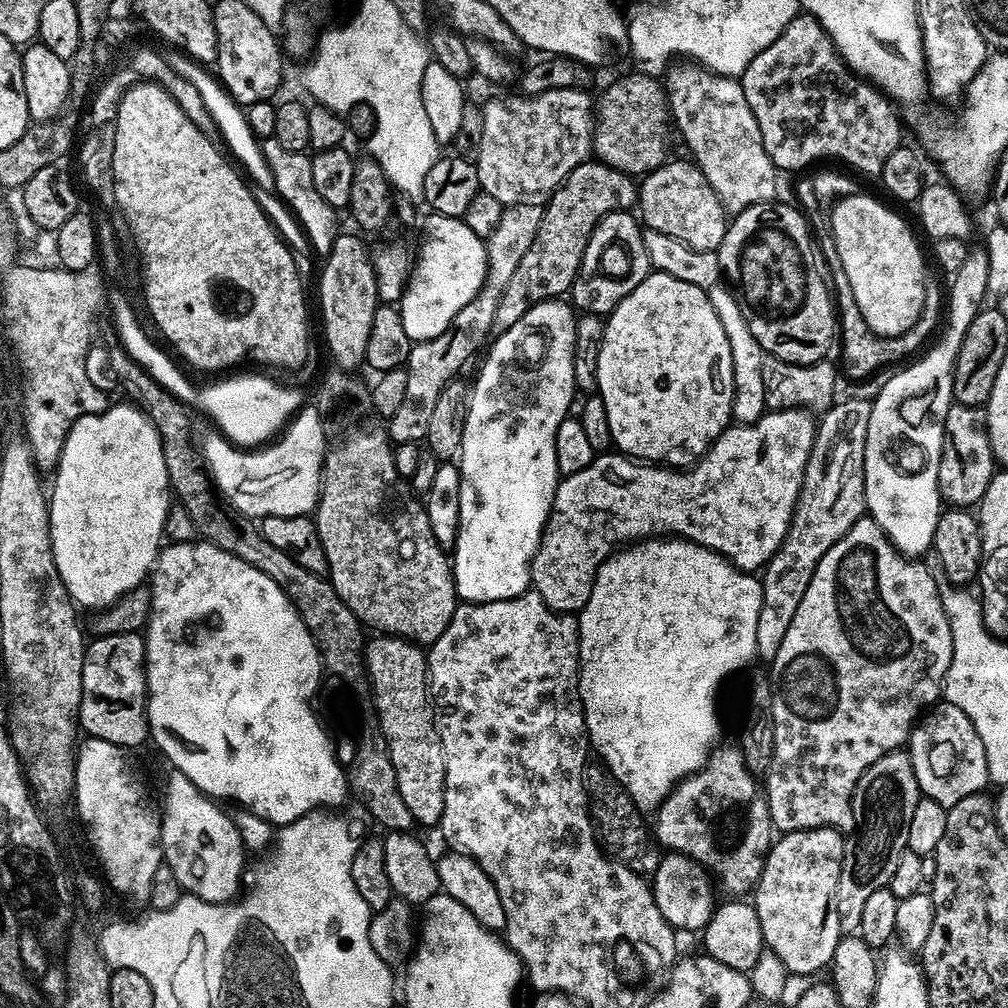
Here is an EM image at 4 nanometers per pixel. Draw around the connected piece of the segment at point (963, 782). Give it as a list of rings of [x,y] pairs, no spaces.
[[[947,702],[937,703],[913,727],[906,751],[912,761],[914,778],[921,793],[934,802],[951,806],[962,802],[962,798],[973,796],[975,792],[984,792],[989,787],[988,763],[982,738],[978,738],[974,722],[970,722],[970,718],[966,718],[966,714],[958,710],[958,706]]]

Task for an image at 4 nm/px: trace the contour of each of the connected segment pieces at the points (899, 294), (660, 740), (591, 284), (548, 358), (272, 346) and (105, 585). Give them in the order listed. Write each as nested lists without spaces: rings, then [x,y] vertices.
[[[857,194],[841,196],[832,208],[830,229],[834,242],[837,243],[838,255],[841,258],[842,270],[845,271],[843,283],[855,299],[866,325],[874,334],[896,336],[911,330],[923,310],[923,274],[926,269],[924,256],[920,253],[920,244],[908,224],[892,208],[887,208],[880,200],[872,196]]]
[[[649,538],[633,542],[613,551],[596,572],[590,590],[590,598],[578,613],[580,630],[580,705],[584,707],[584,725],[588,731],[588,742],[593,753],[601,756],[603,767],[630,794],[630,798],[645,814],[655,813],[660,804],[672,793],[675,785],[685,776],[703,768],[720,740],[720,708],[716,705],[716,695],[720,687],[739,668],[747,666],[756,656],[756,631],[758,630],[758,610],[762,610],[762,583],[753,573],[735,568],[719,552],[710,550],[692,540],[683,538]]]
[[[628,210],[606,214],[586,242],[580,269],[572,283],[571,303],[581,313],[603,317],[613,312],[618,302],[648,277],[649,271],[641,221]]]
[[[563,299],[543,300],[538,306],[526,310],[510,330],[499,333],[487,345],[483,353],[484,361],[480,364],[480,373],[470,384],[468,397],[468,413],[466,414],[466,426],[462,430],[462,446],[458,457],[460,469],[460,485],[462,490],[458,493],[458,530],[456,541],[450,549],[450,563],[452,565],[452,577],[456,587],[456,595],[465,604],[481,604],[482,602],[498,602],[518,598],[524,592],[529,591],[532,582],[532,559],[540,545],[540,539],[544,533],[544,527],[548,521],[548,515],[552,513],[552,503],[556,487],[560,485],[561,475],[558,470],[558,454],[556,453],[556,439],[558,438],[558,426],[569,419],[572,408],[572,399],[578,396],[576,379],[574,378],[574,338],[576,337],[576,317],[571,303]]]
[[[153,82],[136,83],[124,92],[112,128],[112,145],[116,208],[124,215],[124,220],[128,223],[137,246],[140,247],[140,256],[144,259],[144,300],[148,303],[148,312],[152,315],[157,330],[176,347],[175,355],[184,364],[185,362],[193,364],[204,372],[220,372],[223,368],[232,370],[236,368],[235,364],[240,364],[243,360],[253,360],[256,364],[273,364],[276,368],[302,367],[308,360],[308,308],[304,305],[303,288],[305,285],[295,268],[291,248],[281,239],[280,233],[273,227],[266,213],[260,209],[258,201],[253,196],[253,189],[248,184],[249,189],[244,185],[245,177],[239,171],[236,173],[232,169],[233,161],[223,151],[220,153],[218,145],[210,142],[209,138],[190,122],[182,107],[178,106],[178,102],[162,85]]]
[[[131,402],[123,403],[113,403],[105,412],[86,414],[72,421],[70,430],[66,434],[66,442],[62,446],[60,460],[56,463],[54,469],[56,481],[53,482],[52,488],[50,484],[48,525],[50,526],[54,566],[58,566],[58,574],[62,578],[66,590],[72,595],[72,603],[81,609],[103,610],[108,608],[115,600],[122,598],[122,594],[134,590],[139,584],[143,584],[149,579],[152,566],[155,564],[157,556],[160,555],[160,549],[166,540],[164,527],[166,526],[168,512],[174,507],[172,487],[166,474],[166,458],[162,454],[162,442],[158,430],[154,430],[154,422],[150,422],[150,418],[141,408],[136,407]]]

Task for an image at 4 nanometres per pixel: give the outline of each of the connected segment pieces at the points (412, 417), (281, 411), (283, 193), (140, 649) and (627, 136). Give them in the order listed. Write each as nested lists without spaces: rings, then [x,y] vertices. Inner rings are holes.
[[[514,204],[505,207],[498,227],[484,245],[486,278],[476,297],[462,306],[458,314],[454,314],[450,326],[446,326],[446,330],[442,330],[438,338],[413,343],[406,365],[406,402],[402,402],[402,406],[398,406],[398,410],[394,410],[394,414],[386,420],[386,435],[393,445],[427,441],[430,417],[438,402],[438,394],[442,394],[444,387],[463,373],[460,371],[467,366],[468,359],[476,351],[479,353],[485,341],[493,335],[494,310],[498,310],[498,302],[502,302],[502,290],[506,290],[518,262],[522,262],[526,250],[530,250],[530,242],[534,242],[534,234],[538,234],[538,222],[542,222],[543,213],[544,209],[539,204]]]
[[[184,372],[178,380],[178,388],[170,389],[169,393],[187,407],[196,408],[212,418],[221,435],[237,447],[259,447],[273,439],[287,425],[288,420],[303,405],[304,398],[300,391],[275,383],[262,374],[236,374],[227,375],[230,377],[212,384],[196,386]]]
[[[275,138],[263,141],[262,149],[264,158],[273,172],[276,183],[275,191],[299,221],[299,225],[311,245],[311,251],[316,254],[318,252],[320,254],[328,253],[338,235],[337,213],[324,201],[322,194],[318,194],[318,190],[314,190],[314,178],[310,175],[311,159],[305,153],[285,150]]]
[[[140,632],[130,634],[110,634],[96,636],[84,649],[84,665],[82,666],[82,702],[80,703],[79,727],[84,728],[89,737],[105,739],[125,750],[133,750],[143,740],[149,739],[148,731],[148,679],[144,669],[146,646]]]
[[[632,70],[629,76],[618,77],[600,98],[598,96],[592,151],[601,164],[622,170],[633,178],[643,178],[669,159],[668,128],[670,132],[665,85],[655,76]]]

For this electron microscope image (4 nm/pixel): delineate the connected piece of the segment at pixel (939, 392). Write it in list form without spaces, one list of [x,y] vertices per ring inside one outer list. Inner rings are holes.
[[[984,250],[969,251],[966,262],[962,266],[962,270],[958,270],[951,277],[952,285],[946,288],[946,323],[939,329],[938,335],[931,341],[929,350],[925,356],[917,355],[911,362],[905,363],[901,372],[896,372],[887,377],[885,385],[882,386],[880,392],[875,399],[872,400],[872,409],[870,410],[870,426],[866,426],[866,454],[864,455],[864,507],[867,515],[871,516],[874,522],[878,522],[878,526],[882,526],[882,530],[890,538],[890,542],[900,551],[903,556],[909,558],[923,557],[923,552],[933,547],[932,539],[936,533],[938,526],[938,518],[942,511],[942,501],[940,499],[940,491],[938,490],[938,466],[942,458],[942,450],[944,449],[944,423],[946,422],[946,414],[952,409],[954,403],[952,398],[952,372],[956,368],[956,359],[958,358],[958,350],[962,346],[962,338],[966,338],[966,330],[970,326],[970,322],[974,322],[974,318],[980,313],[982,305],[985,303],[984,296],[989,295],[987,286],[987,254]]]

